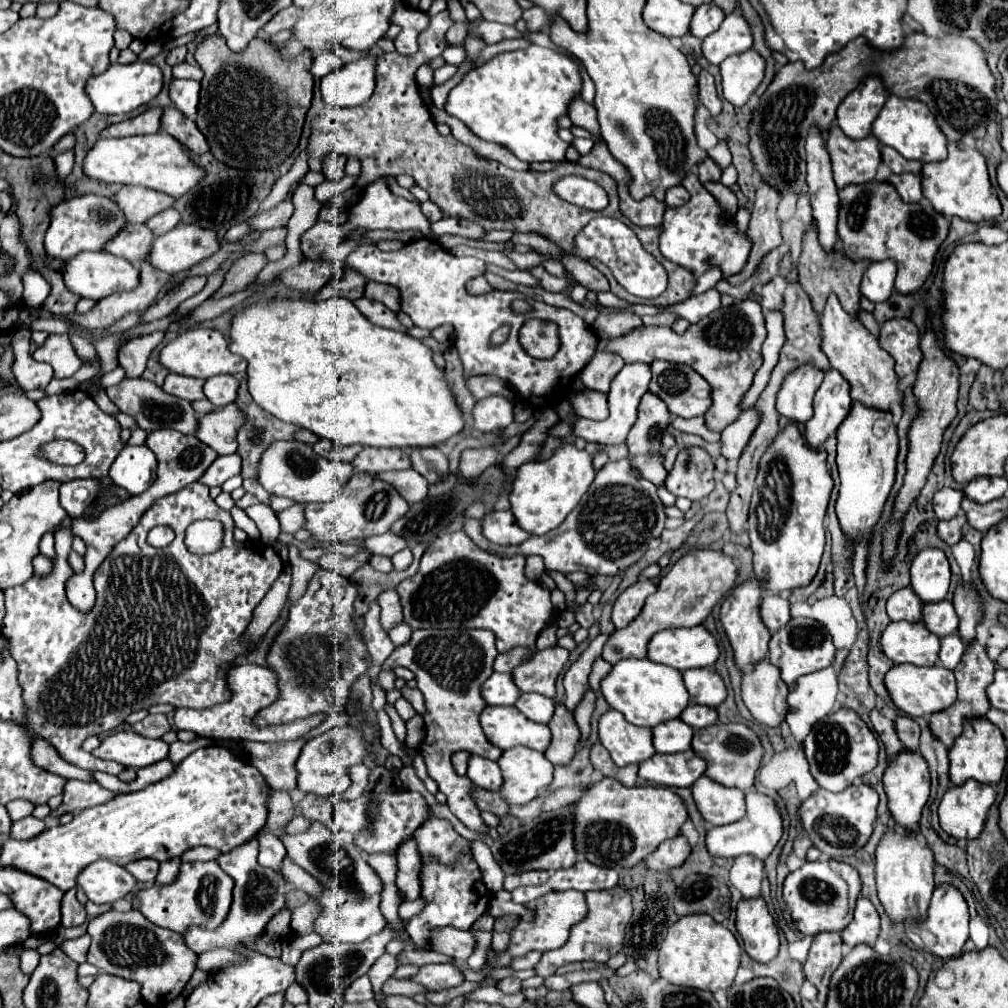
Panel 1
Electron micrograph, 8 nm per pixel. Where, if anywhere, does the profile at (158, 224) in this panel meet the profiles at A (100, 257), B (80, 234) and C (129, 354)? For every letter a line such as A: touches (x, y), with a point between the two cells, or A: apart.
A: apart
B: apart
C: apart

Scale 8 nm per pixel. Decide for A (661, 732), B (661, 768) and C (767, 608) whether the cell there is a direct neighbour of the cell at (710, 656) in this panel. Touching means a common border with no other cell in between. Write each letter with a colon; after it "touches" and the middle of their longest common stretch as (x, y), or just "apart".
A: apart
B: apart
C: apart

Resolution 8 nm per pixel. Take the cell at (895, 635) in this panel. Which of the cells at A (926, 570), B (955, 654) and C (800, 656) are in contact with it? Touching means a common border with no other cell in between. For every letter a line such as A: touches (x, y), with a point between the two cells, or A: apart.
A: apart
B: touches (939, 650)
C: apart

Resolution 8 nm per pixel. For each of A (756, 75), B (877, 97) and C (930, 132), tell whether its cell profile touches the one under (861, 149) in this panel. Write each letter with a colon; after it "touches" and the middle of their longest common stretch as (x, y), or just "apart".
A: apart
B: touches (847, 136)
C: touches (875, 138)

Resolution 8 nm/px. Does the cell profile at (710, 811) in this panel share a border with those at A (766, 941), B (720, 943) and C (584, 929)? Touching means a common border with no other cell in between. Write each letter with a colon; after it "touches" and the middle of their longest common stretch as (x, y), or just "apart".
A: apart
B: apart
C: apart

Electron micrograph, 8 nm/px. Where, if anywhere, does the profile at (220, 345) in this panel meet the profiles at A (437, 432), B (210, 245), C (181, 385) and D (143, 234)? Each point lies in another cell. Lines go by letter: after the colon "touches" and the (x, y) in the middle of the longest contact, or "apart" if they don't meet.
A: touches (237, 354)
B: apart
C: touches (186, 376)
D: apart

